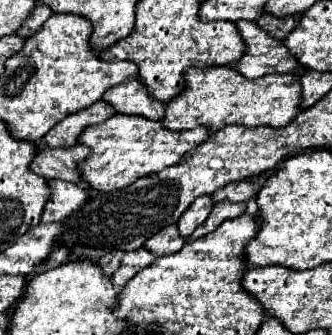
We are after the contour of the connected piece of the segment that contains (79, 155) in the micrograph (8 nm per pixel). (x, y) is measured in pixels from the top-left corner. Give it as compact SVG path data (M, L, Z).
M41 142L39 154L31 162L31 170L47 180L61 178L65 182L83 182L83 174L79 170L79 164L87 160L89 148L79 144L73 148L49 148Z

